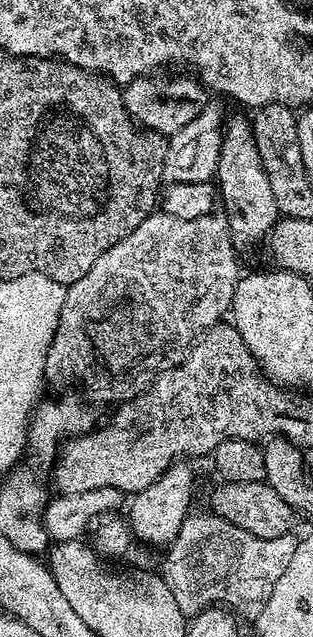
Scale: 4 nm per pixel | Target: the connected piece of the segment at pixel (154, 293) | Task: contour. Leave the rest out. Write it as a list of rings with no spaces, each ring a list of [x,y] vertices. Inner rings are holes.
[[[153,211],[126,239],[98,255],[94,267],[90,267],[82,279],[67,286],[62,315],[46,355],[45,382],[51,386],[77,381],[93,402],[131,401],[150,388],[160,374],[183,363],[208,329],[221,324],[223,317],[220,316],[231,310],[242,276],[236,256],[238,250],[232,243],[228,218],[223,212],[213,211],[194,220]]]

